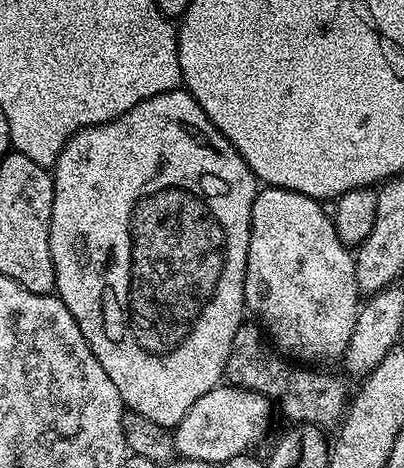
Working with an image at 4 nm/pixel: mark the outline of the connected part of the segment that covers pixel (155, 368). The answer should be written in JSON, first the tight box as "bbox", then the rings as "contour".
{"bbox":[49,90,257,430],"contour":[[[186,90],[162,92],[153,98],[145,98],[145,102],[133,106],[133,110],[121,114],[116,120],[110,120],[104,124],[94,124],[92,128],[83,128],[77,134],[73,134],[68,138],[67,145],[63,147],[59,157],[55,159],[53,175],[55,178],[55,189],[53,190],[53,214],[51,215],[49,246],[51,247],[51,257],[55,267],[55,292],[59,300],[65,302],[69,314],[73,314],[77,326],[81,326],[81,334],[85,334],[85,342],[89,342],[89,350],[93,350],[93,354],[97,358],[97,362],[101,362],[105,374],[109,374],[109,379],[112,380],[113,386],[117,386],[117,394],[121,394],[124,405],[130,411],[137,414],[145,414],[145,418],[149,418],[149,422],[160,424],[162,428],[168,430],[174,429],[175,425],[181,422],[181,418],[185,418],[185,414],[189,414],[189,406],[193,406],[193,402],[197,402],[197,398],[201,398],[201,394],[209,394],[209,390],[220,387],[227,370],[227,359],[233,346],[233,334],[237,334],[239,325],[244,323],[245,320],[243,295],[245,294],[245,270],[247,269],[249,238],[251,237],[251,211],[253,210],[253,202],[255,201],[255,193],[257,191],[255,176],[249,170],[245,158],[241,158],[241,154],[237,154],[235,147],[222,136],[217,130],[217,126],[213,126],[213,122],[209,122],[205,110],[201,110],[199,103]]]}

